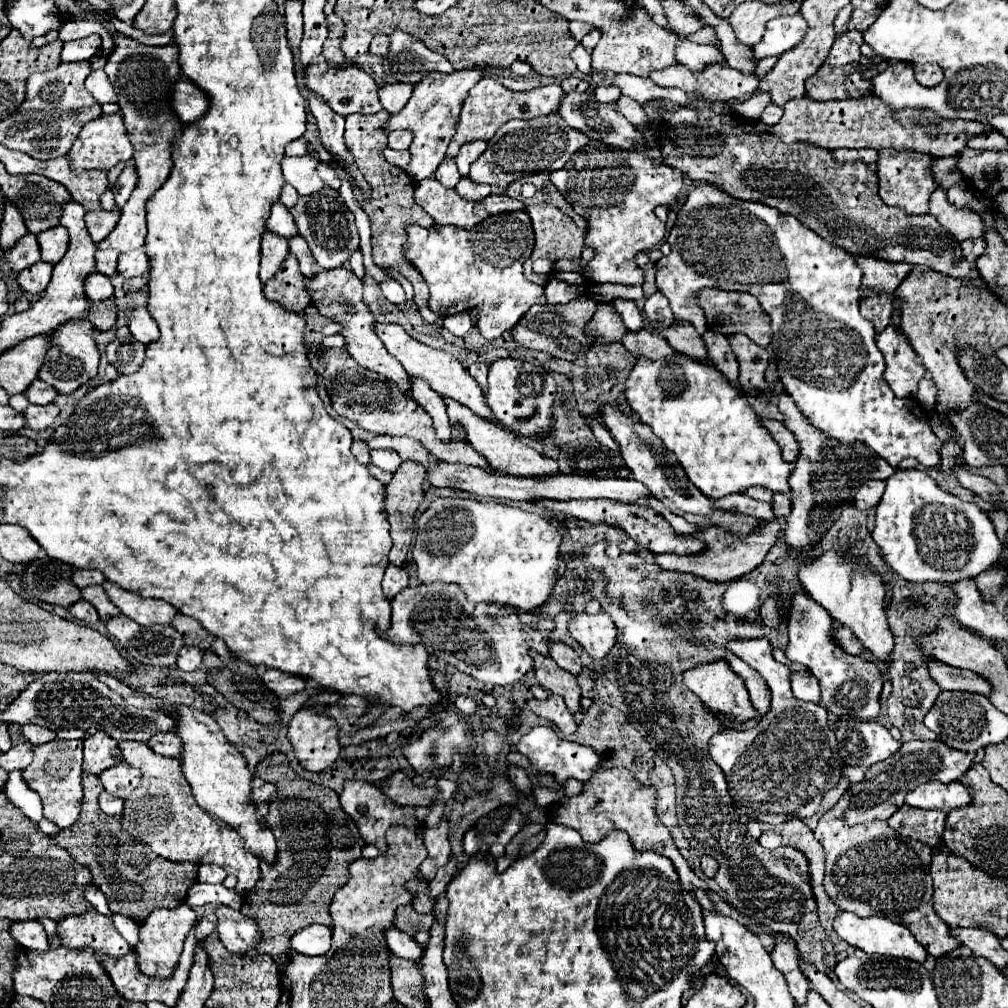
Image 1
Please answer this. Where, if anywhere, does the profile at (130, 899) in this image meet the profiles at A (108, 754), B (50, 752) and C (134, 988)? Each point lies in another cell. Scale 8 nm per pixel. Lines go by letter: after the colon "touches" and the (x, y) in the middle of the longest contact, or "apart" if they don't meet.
A: touches (90, 773)
B: touches (79, 812)
C: apart

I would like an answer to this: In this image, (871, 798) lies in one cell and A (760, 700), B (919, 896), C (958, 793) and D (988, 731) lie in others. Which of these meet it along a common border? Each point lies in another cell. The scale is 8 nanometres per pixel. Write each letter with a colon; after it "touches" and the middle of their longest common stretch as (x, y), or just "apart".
A: apart
B: touches (859, 822)
C: touches (927, 782)
D: touches (954, 748)

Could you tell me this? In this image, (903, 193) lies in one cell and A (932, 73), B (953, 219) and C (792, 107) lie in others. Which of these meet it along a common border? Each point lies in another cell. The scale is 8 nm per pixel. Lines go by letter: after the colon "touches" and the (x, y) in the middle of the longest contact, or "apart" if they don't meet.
A: apart
B: touches (930, 197)
C: touches (908, 148)

